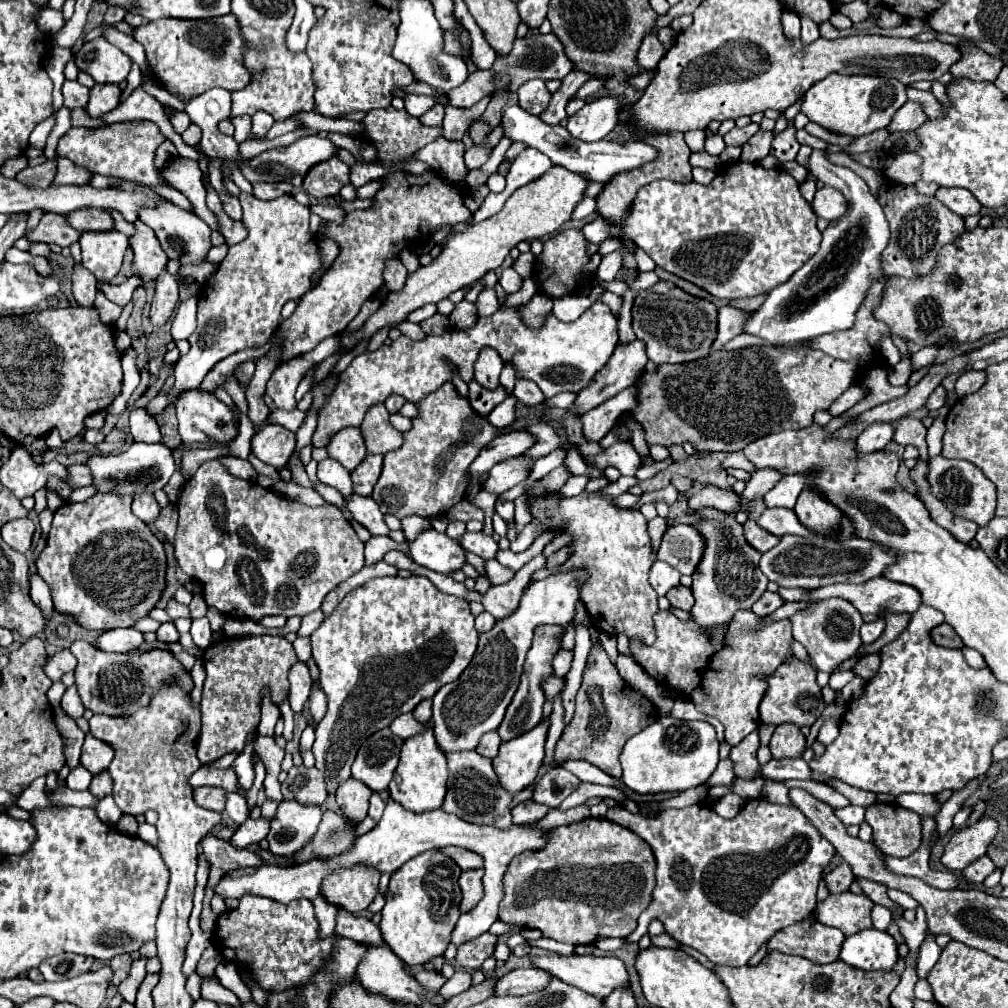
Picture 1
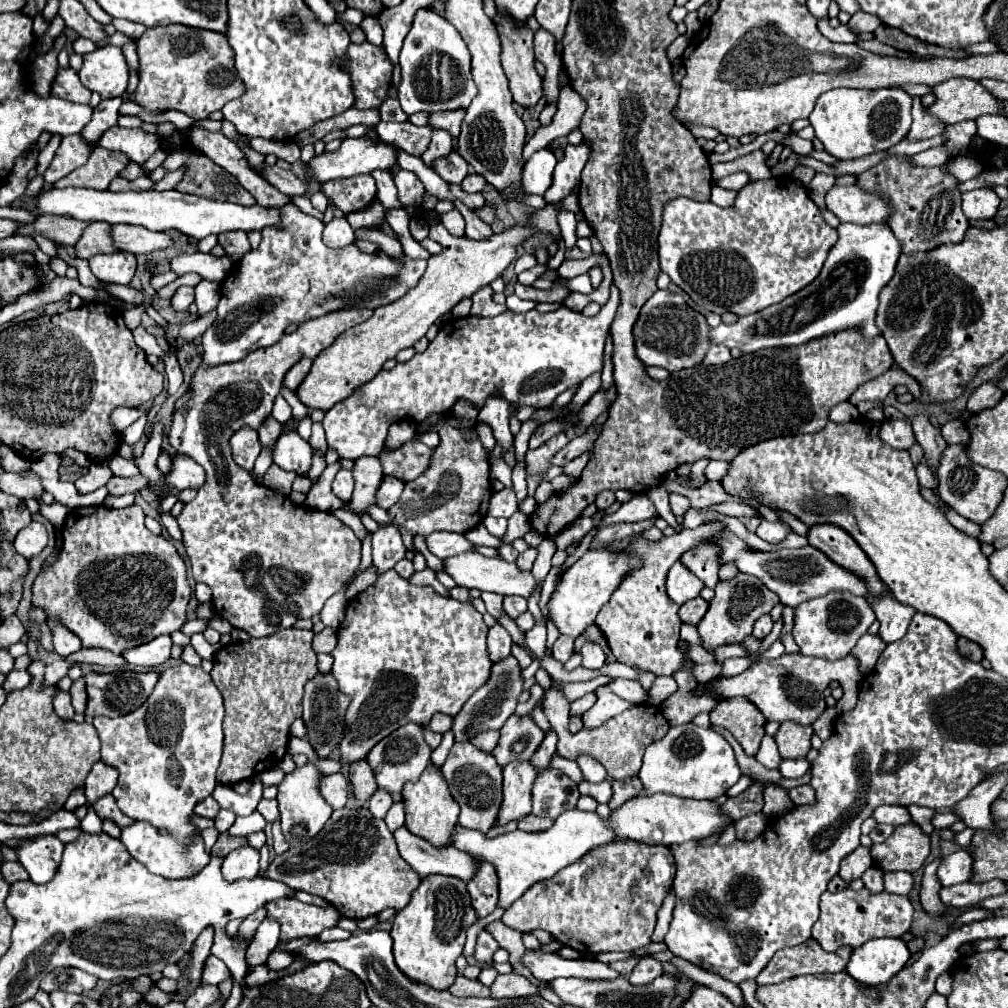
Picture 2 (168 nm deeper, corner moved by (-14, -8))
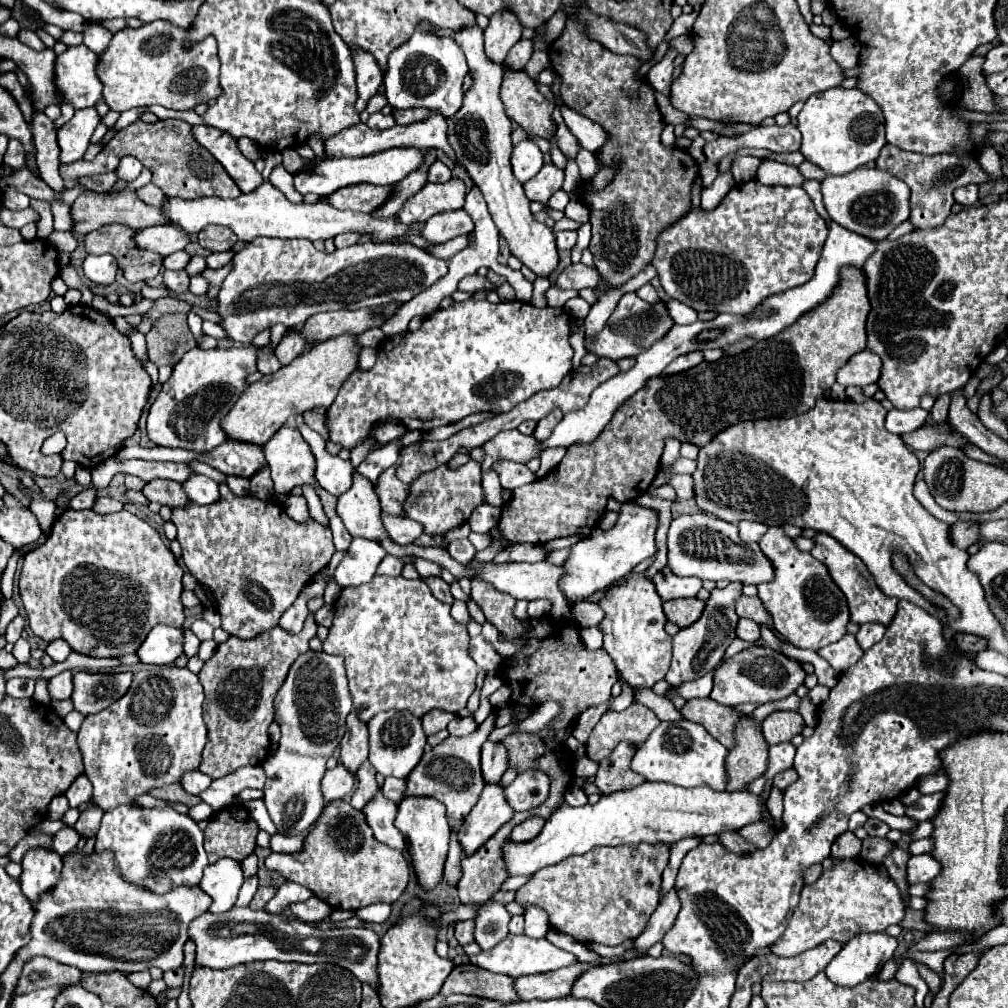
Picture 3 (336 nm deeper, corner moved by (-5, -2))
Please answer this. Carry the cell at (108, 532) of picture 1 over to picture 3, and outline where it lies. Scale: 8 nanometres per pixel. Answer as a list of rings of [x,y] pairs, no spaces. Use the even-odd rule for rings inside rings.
[[[65,510],[55,520],[47,542],[23,556],[23,570],[21,570],[21,576],[19,576],[19,592],[21,592],[21,600],[23,600],[23,608],[25,608],[29,626],[33,630],[33,634],[39,636],[41,640],[53,642],[57,638],[63,638],[75,652],[81,652],[85,656],[119,658],[123,654],[135,654],[139,650],[139,646],[143,644],[145,636],[149,634],[149,630],[155,624],[163,622],[163,624],[173,624],[177,628],[183,624],[185,616],[183,616],[183,604],[179,600],[179,596],[183,592],[181,576],[183,576],[183,570],[177,566],[171,550],[165,546],[165,542],[161,540],[159,532],[151,524],[147,524],[145,520],[137,518],[135,514],[131,514],[127,510],[121,510],[121,512],[115,512],[115,514],[95,514],[93,510]]]

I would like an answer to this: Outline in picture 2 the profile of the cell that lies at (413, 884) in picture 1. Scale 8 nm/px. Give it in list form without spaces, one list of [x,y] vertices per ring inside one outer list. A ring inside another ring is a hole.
[[[442,874],[422,878],[408,906],[394,916],[394,926],[390,930],[398,968],[416,982],[446,990],[456,978],[456,958],[462,956],[466,932],[476,920],[464,880]]]

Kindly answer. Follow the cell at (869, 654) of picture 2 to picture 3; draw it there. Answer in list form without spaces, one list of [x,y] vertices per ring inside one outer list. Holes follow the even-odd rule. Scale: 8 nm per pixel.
[[[845,634],[839,642],[833,642],[833,644],[825,646],[825,648],[821,648],[817,654],[821,658],[825,658],[837,674],[841,674],[841,672],[845,672],[849,666],[853,666],[863,656],[861,648],[857,648],[855,642],[857,642],[855,636]]]

